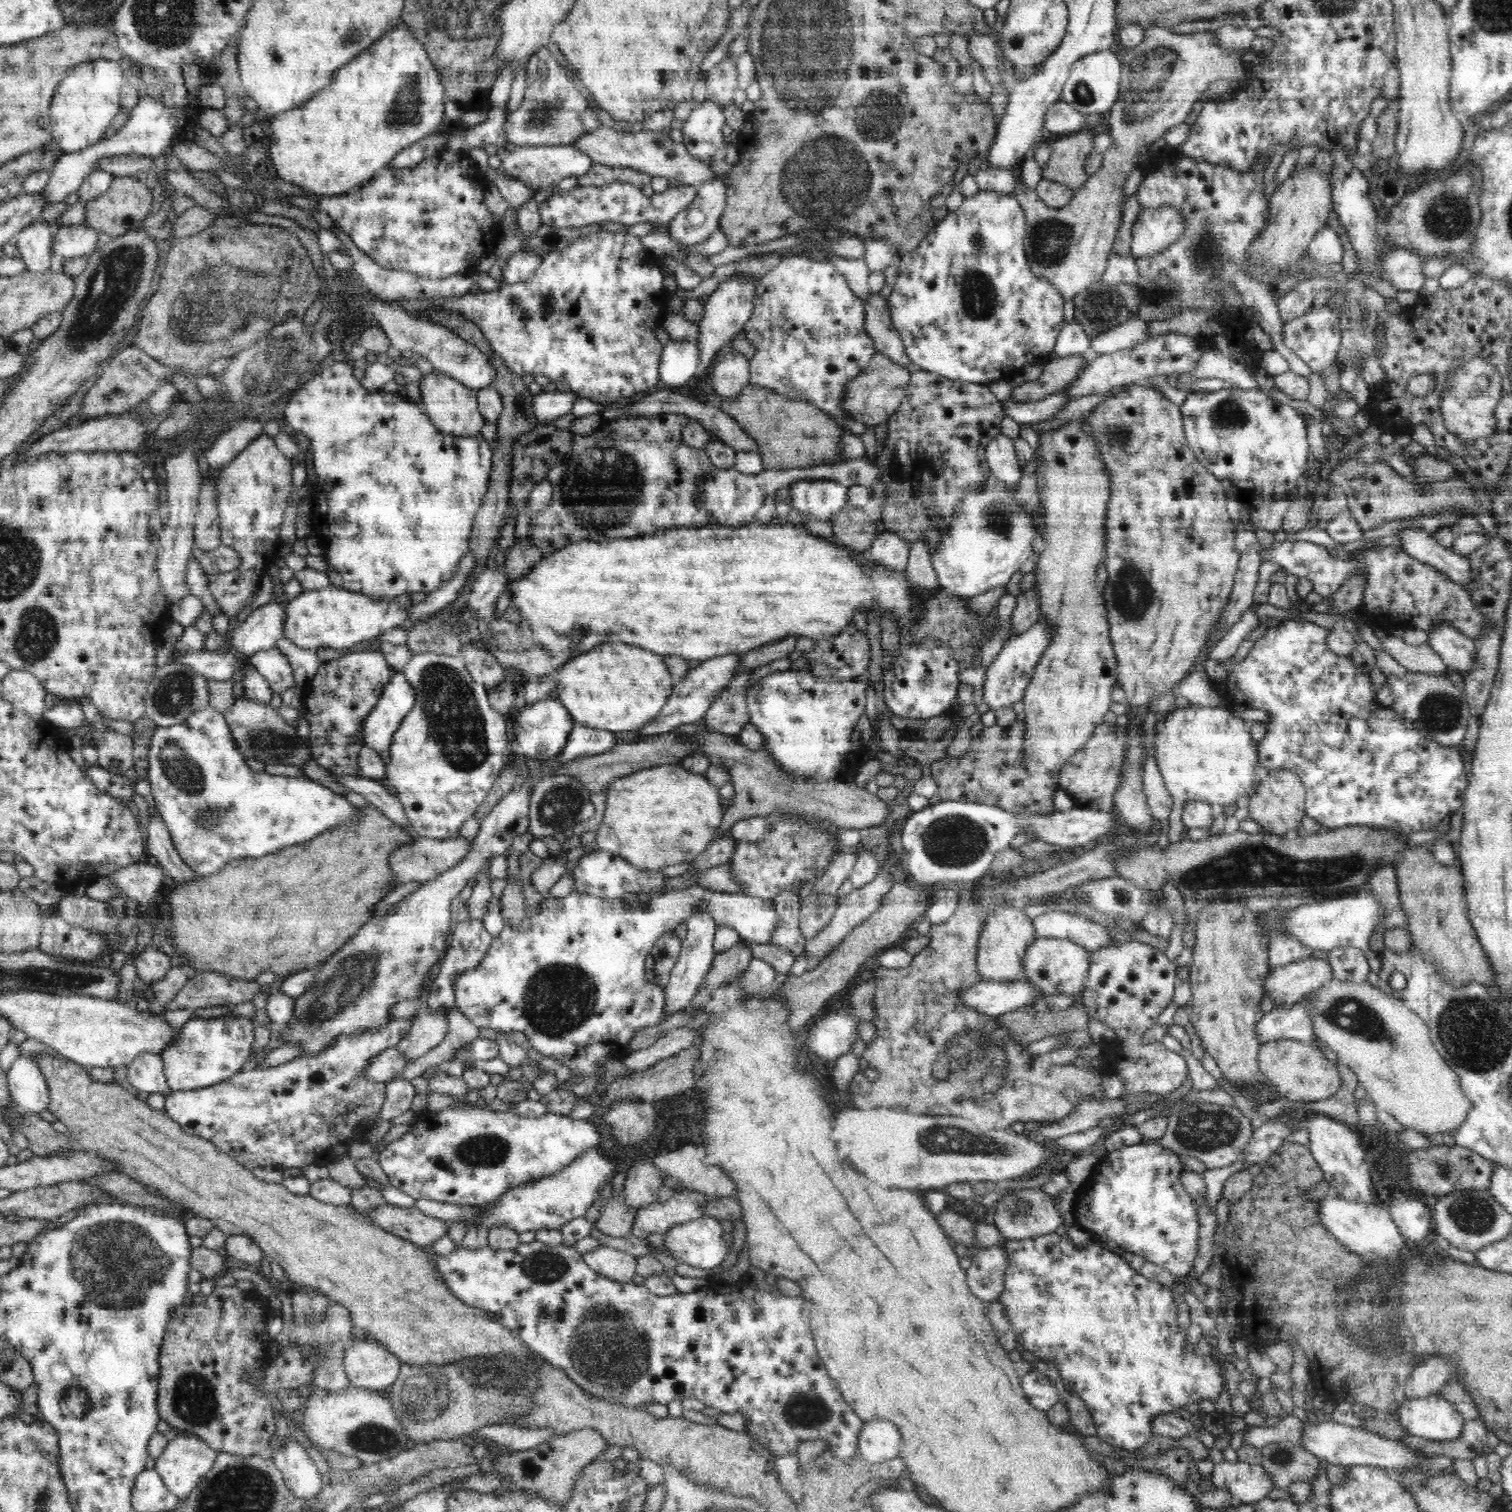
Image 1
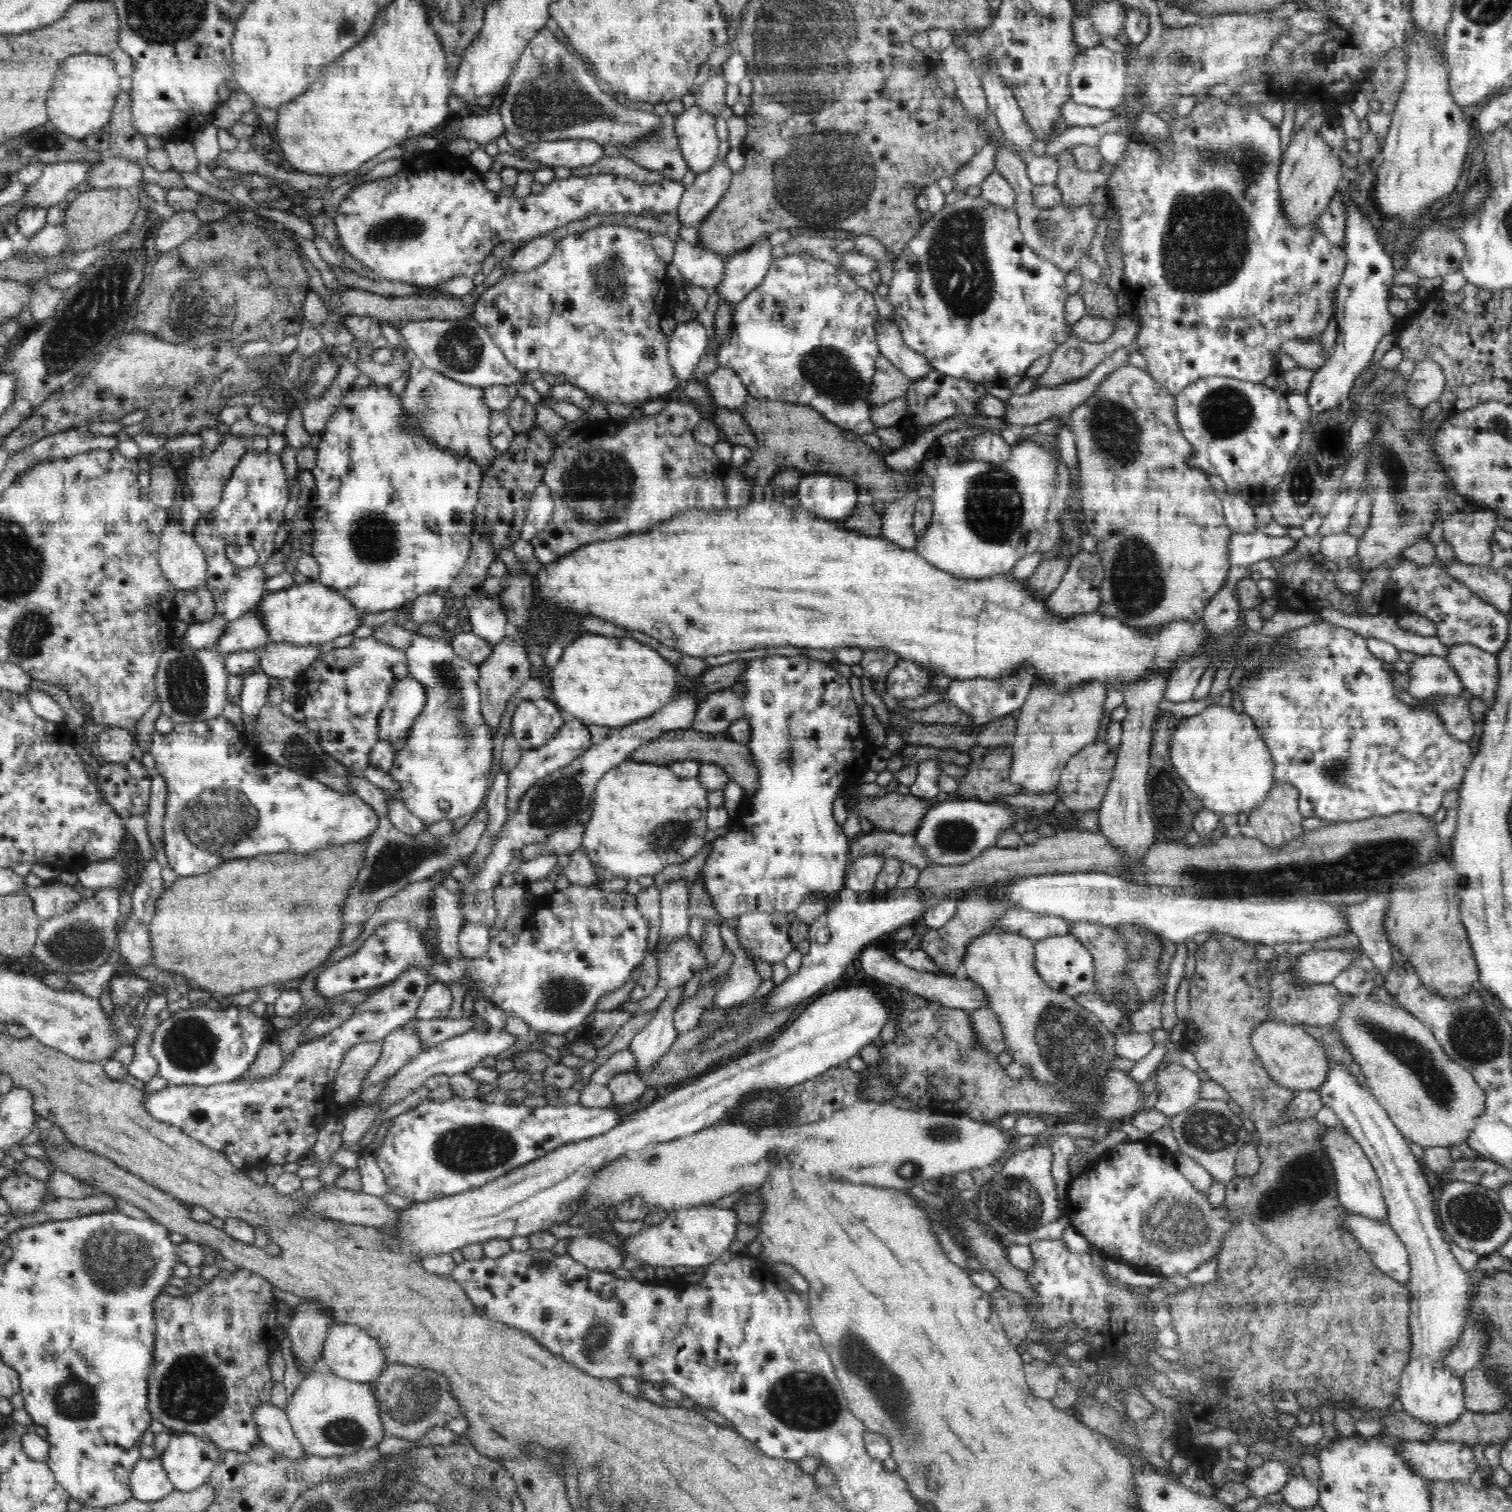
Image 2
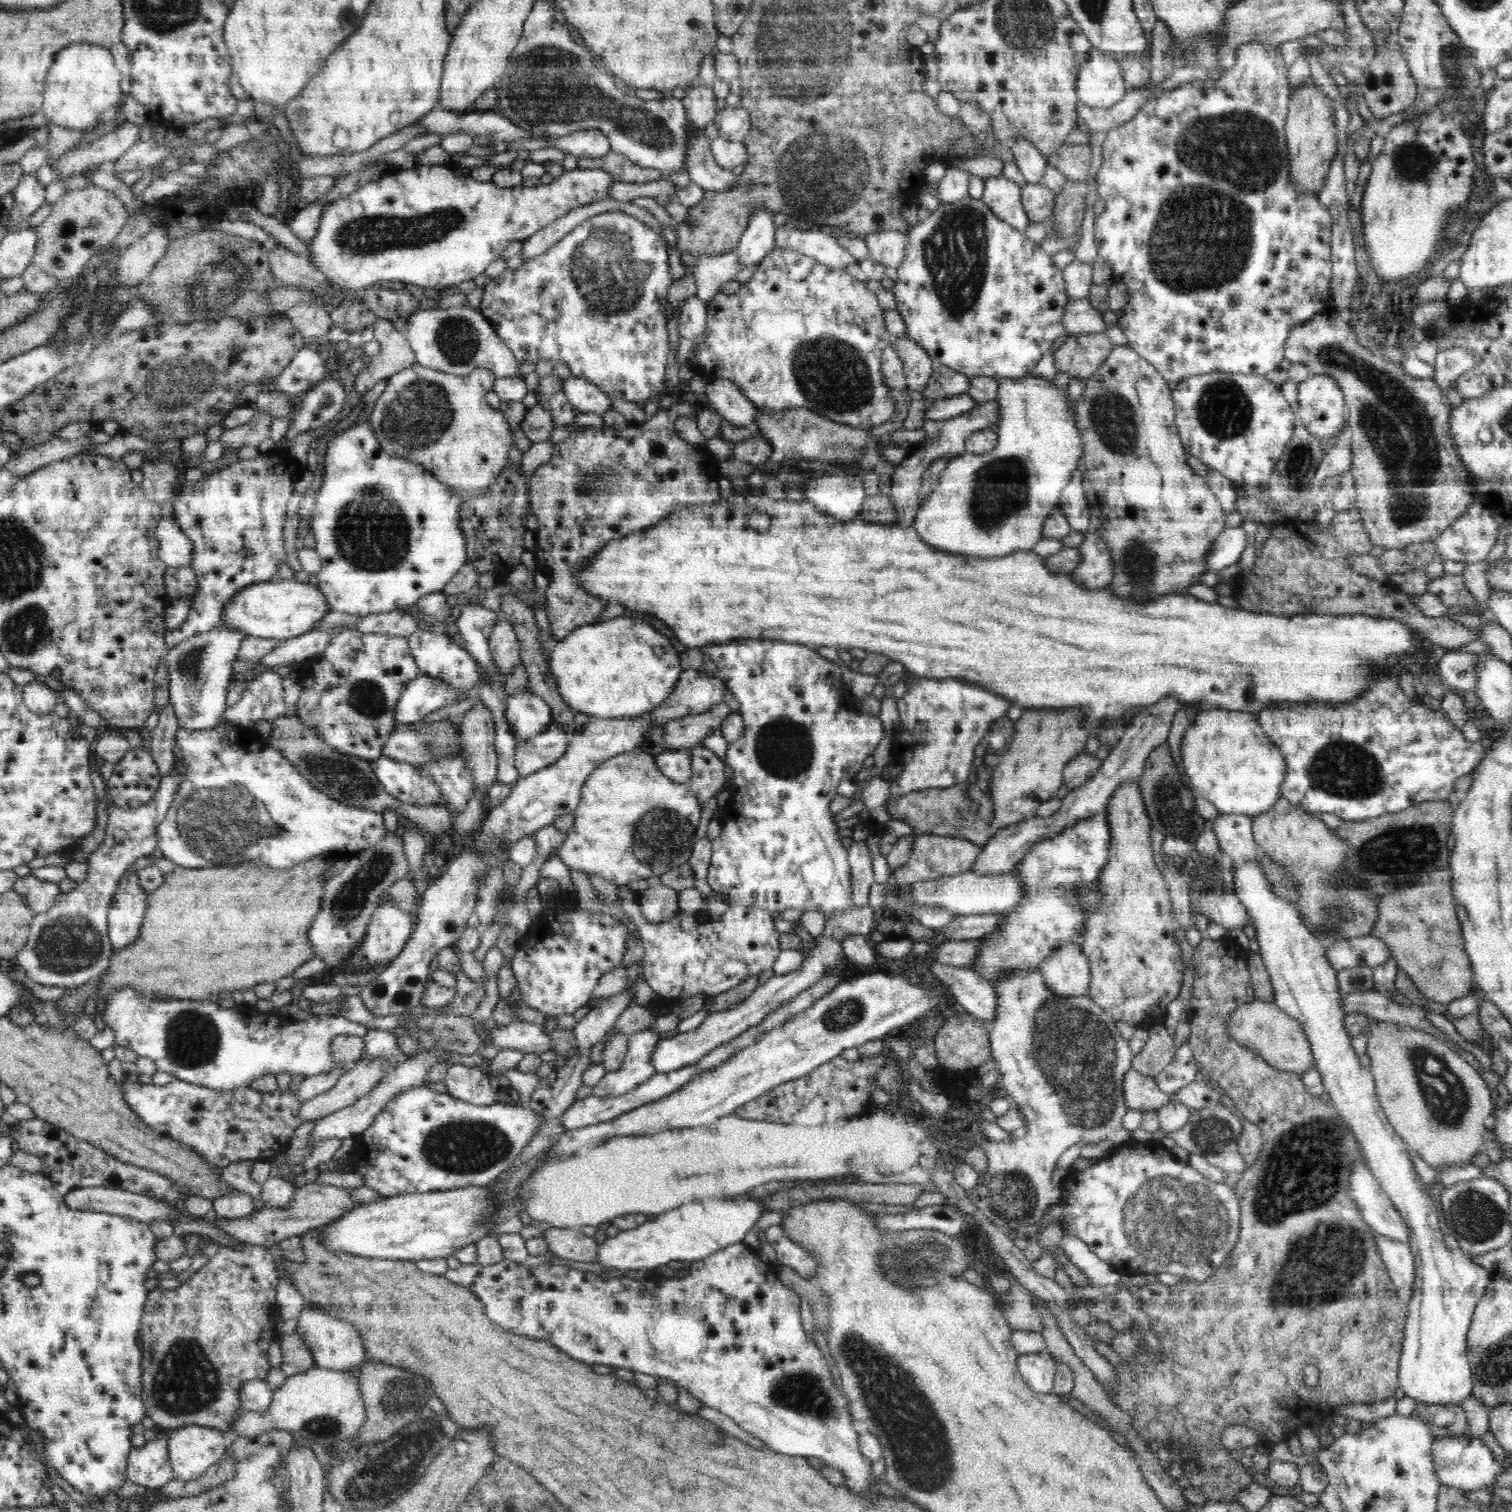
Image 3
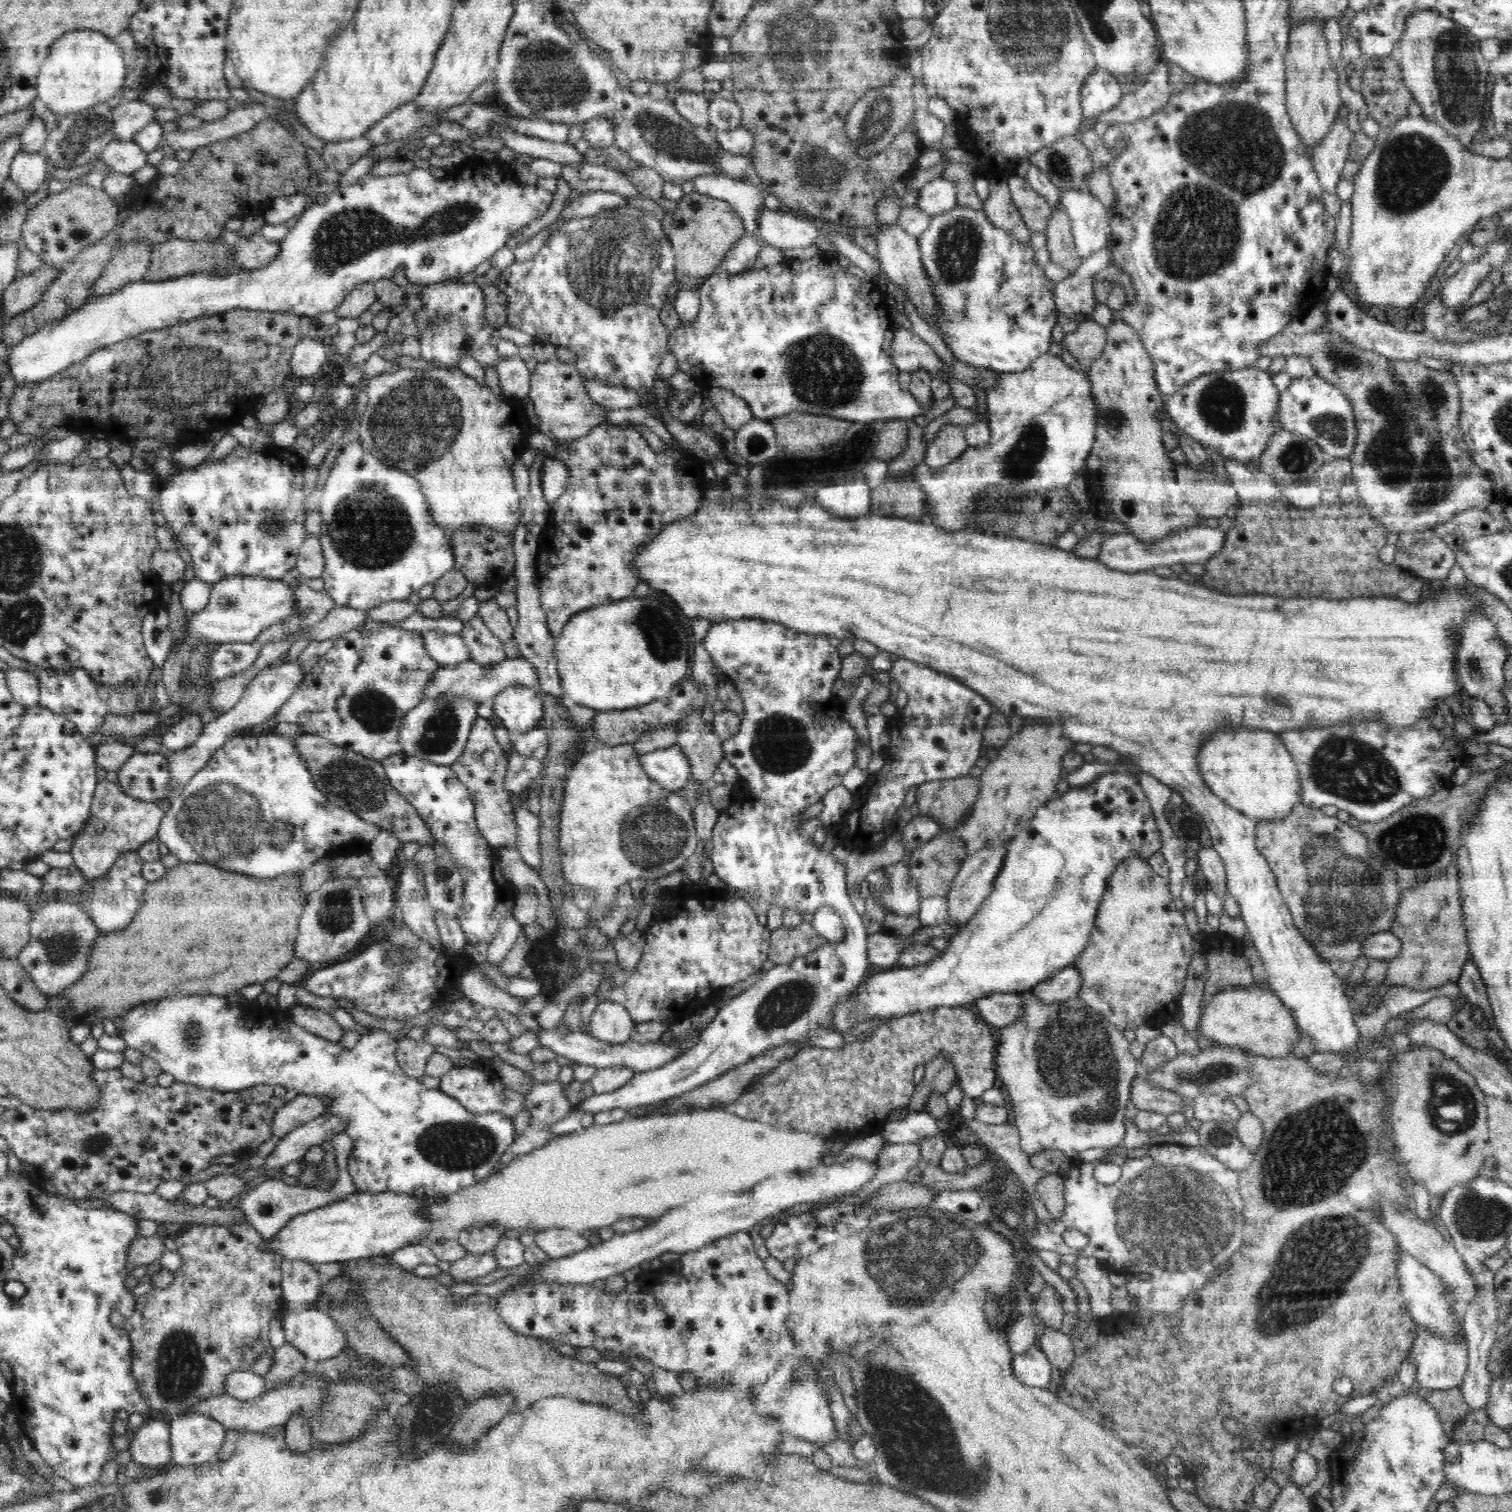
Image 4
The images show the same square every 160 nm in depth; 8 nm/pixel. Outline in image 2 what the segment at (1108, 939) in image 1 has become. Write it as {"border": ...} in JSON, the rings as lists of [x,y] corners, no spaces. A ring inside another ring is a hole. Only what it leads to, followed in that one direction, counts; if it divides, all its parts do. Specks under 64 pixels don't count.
{"border":[[[1014,908],[994,922],[994,929],[1031,938],[1038,942],[1050,936],[1072,936],[1074,924],[1058,916],[1034,913],[1031,910]]]}

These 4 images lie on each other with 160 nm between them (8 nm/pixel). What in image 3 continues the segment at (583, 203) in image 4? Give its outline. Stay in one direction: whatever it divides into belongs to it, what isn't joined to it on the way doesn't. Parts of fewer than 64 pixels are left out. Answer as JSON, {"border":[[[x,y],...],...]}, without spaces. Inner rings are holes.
{"border":[[[608,198],[572,208],[564,216],[548,223],[539,232],[536,232],[531,238],[523,242],[523,249],[520,255],[524,261],[534,258],[564,238],[566,234],[574,230],[578,224],[582,224],[582,221],[588,217],[608,211],[622,211],[623,213],[632,215],[636,219],[640,219],[646,223],[646,225],[656,229],[664,237],[661,232],[662,224],[648,209],[635,205],[631,201],[626,202]]]}

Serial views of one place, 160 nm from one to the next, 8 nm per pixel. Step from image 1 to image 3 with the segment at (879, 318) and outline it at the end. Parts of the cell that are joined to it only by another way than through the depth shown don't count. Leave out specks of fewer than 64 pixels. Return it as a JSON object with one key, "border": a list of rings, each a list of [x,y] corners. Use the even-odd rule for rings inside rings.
{"border":[[[894,338],[890,344],[898,349],[900,359],[904,361],[904,372],[907,378],[907,389],[922,390],[928,386],[935,364],[929,354],[912,338]]]}

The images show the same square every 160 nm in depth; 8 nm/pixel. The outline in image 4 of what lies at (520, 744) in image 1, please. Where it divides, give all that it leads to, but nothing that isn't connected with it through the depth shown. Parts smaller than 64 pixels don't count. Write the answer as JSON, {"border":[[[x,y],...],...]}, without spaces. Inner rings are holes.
{"border":[[[507,686],[493,698],[492,708],[512,734],[522,734],[541,725],[544,694],[535,687]]]}

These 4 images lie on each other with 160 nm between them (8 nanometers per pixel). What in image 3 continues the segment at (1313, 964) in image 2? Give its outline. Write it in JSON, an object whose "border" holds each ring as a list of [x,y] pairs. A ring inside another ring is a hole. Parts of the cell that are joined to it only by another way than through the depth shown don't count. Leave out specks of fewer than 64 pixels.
{"border":[[[1369,935],[1336,942],[1327,949],[1327,958],[1336,972],[1363,965],[1373,969],[1388,963],[1391,950],[1382,940]]]}

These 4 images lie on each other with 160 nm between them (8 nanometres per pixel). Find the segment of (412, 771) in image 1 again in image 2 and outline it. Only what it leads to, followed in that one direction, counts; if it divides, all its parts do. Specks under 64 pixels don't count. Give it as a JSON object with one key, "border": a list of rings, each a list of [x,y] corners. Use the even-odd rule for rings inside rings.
{"border":[[[414,633],[406,650],[408,674],[424,685],[426,706],[407,733],[407,743],[399,750],[391,765],[390,775],[400,783],[400,799],[408,810],[422,820],[425,828],[439,820],[454,820],[480,809],[493,779],[490,776],[495,733],[480,715],[478,688],[479,668],[456,654],[446,640]]]}

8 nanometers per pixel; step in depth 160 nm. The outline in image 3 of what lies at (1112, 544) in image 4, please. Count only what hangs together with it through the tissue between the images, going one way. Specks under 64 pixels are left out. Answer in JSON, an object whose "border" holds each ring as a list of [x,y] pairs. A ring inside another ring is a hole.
{"border":[[[1225,528],[1219,532],[1206,555],[1205,567],[1208,572],[1219,572],[1227,566],[1238,564],[1248,539],[1250,536],[1241,529]],[[1086,533],[1082,543],[1077,546],[1080,551],[1080,564],[1076,566],[1073,578],[1081,586],[1099,589],[1112,583],[1115,567],[1112,565],[1110,547],[1104,539],[1094,533]]]}

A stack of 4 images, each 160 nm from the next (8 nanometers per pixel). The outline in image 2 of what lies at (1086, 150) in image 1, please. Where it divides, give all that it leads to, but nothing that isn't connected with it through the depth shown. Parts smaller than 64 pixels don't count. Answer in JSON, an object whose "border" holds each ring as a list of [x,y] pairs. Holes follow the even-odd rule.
{"border":[[[1071,148],[1061,151],[1056,156],[1060,170],[1055,180],[1055,184],[1061,190],[1062,205],[1064,207],[1080,206],[1087,204],[1094,189],[1097,186],[1108,185],[1115,165],[1108,165],[1108,170],[1097,170],[1086,172],[1080,170],[1071,156]]]}

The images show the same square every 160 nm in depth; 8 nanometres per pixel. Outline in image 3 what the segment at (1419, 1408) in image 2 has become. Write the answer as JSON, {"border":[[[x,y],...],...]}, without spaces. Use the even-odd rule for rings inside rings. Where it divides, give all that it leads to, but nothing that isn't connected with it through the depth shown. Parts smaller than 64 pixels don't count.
{"border":[[[1218,813],[1210,827],[1218,839],[1221,857],[1233,871],[1234,895],[1246,909],[1256,929],[1262,962],[1270,975],[1274,1002],[1295,1018],[1307,1036],[1316,1068],[1332,1105],[1348,1123],[1372,1174],[1404,1223],[1410,1229],[1410,1249],[1416,1263],[1416,1282],[1408,1302],[1403,1349],[1400,1357],[1400,1388],[1417,1404],[1463,1404],[1472,1394],[1467,1334],[1473,1312],[1491,1283],[1490,1273],[1460,1249],[1448,1249],[1440,1231],[1440,1216],[1408,1153],[1409,1146],[1396,1134],[1380,1104],[1371,1069],[1362,1066],[1344,1025],[1337,972],[1330,965],[1327,949],[1303,924],[1296,903],[1272,891],[1258,861],[1261,852],[1253,838],[1253,817]]]}

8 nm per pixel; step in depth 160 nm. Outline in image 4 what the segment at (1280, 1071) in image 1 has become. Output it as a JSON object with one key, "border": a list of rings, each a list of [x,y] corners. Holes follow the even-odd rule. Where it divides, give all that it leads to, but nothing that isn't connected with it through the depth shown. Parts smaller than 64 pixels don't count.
{"border":[[[1228,986],[1203,1006],[1196,1033],[1216,1043],[1238,1046],[1258,1057],[1288,1058],[1297,1043],[1299,1027],[1290,1009],[1268,987]]]}

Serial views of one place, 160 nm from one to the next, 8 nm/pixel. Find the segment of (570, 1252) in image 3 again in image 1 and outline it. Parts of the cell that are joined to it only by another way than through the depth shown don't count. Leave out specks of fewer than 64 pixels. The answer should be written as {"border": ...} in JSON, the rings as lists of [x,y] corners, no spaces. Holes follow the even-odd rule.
{"border":[[[600,1245],[596,1249],[581,1254],[584,1262],[598,1274],[616,1279],[618,1282],[630,1282],[637,1271],[637,1258],[625,1251]]]}

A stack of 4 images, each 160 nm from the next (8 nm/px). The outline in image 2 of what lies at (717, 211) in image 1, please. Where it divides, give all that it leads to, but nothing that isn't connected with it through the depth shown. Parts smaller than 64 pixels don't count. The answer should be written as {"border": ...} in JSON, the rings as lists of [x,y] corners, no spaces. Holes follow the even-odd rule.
{"border":[[[723,159],[707,173],[697,174],[693,184],[685,188],[679,202],[680,224],[697,228],[697,224],[718,204],[732,180],[733,172]]]}

